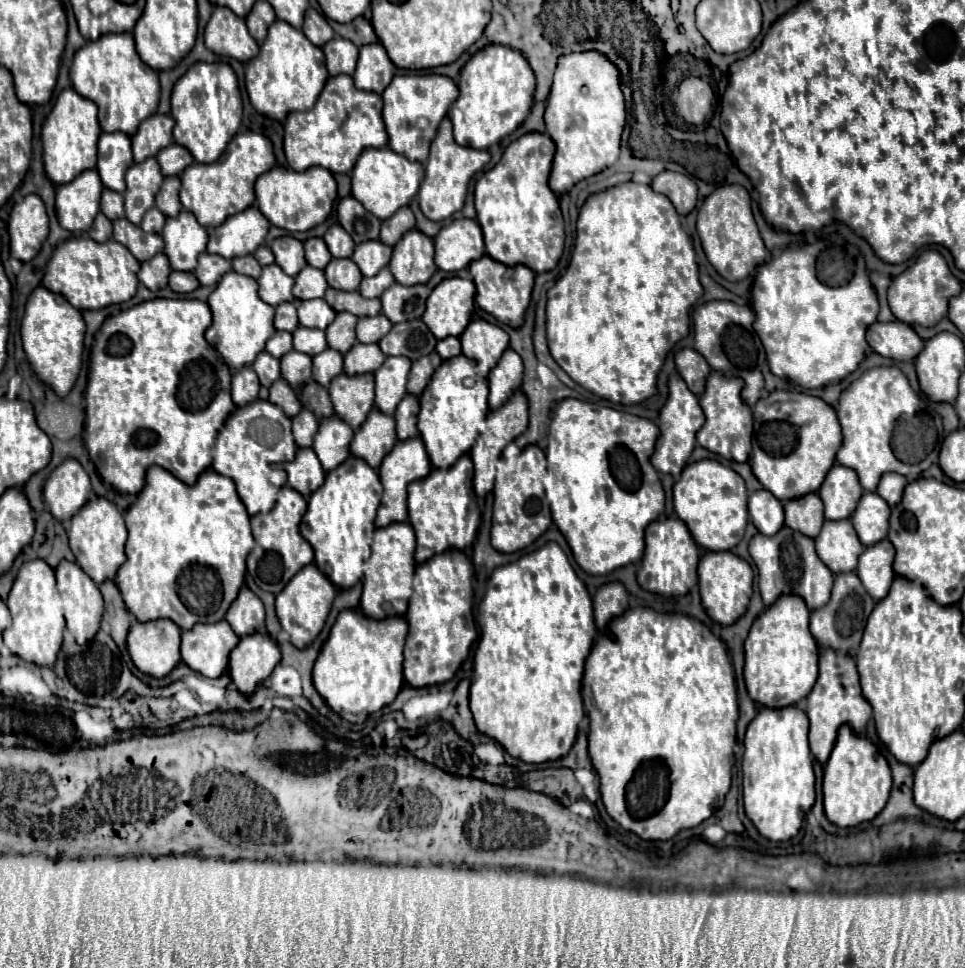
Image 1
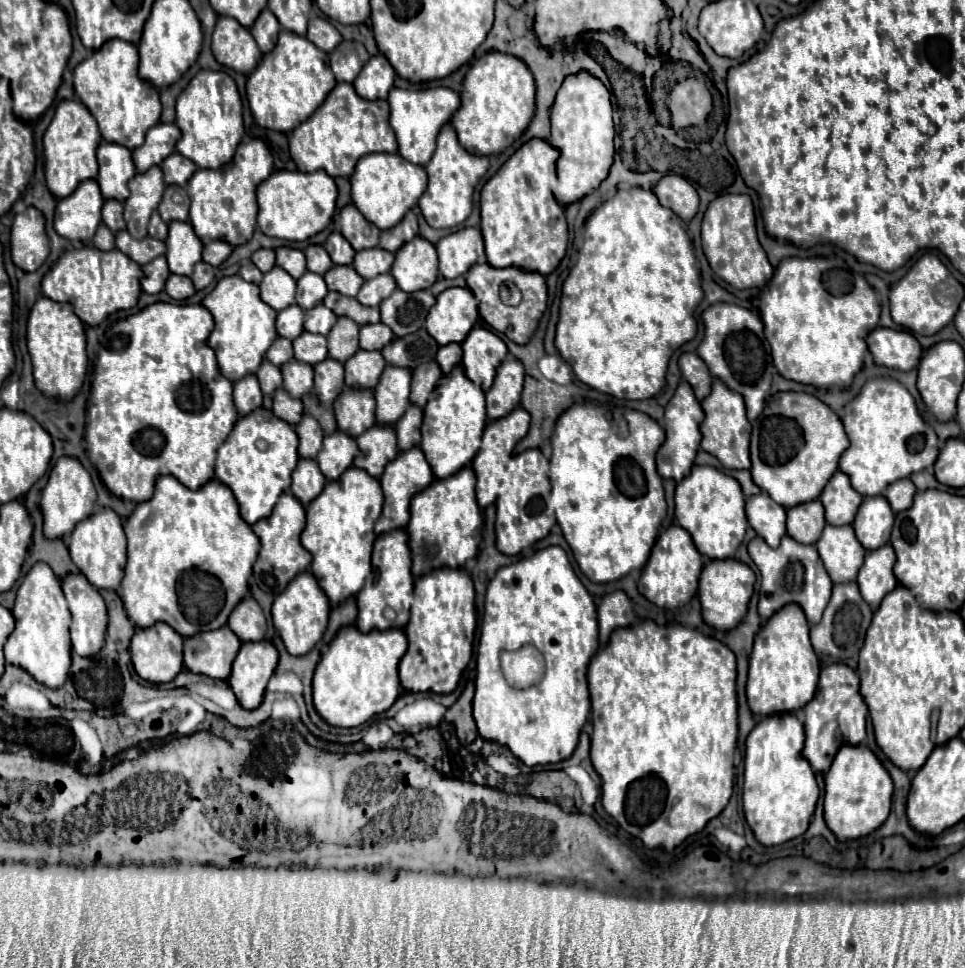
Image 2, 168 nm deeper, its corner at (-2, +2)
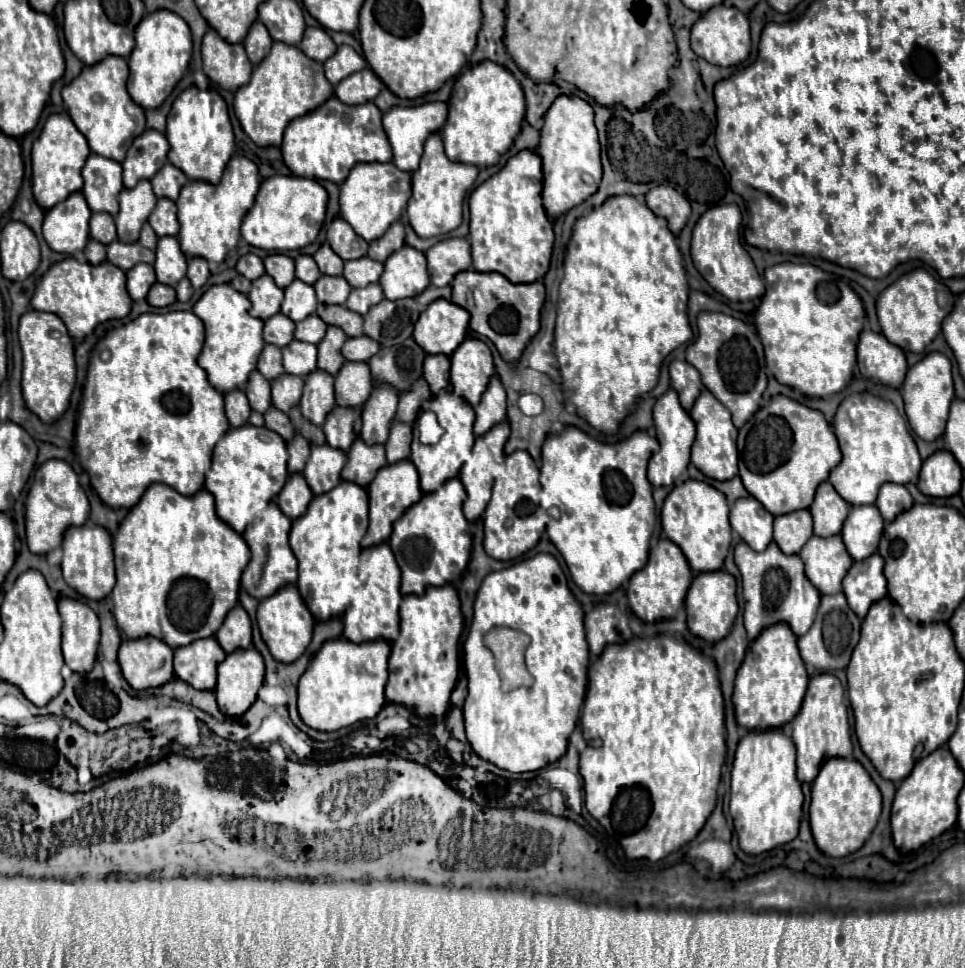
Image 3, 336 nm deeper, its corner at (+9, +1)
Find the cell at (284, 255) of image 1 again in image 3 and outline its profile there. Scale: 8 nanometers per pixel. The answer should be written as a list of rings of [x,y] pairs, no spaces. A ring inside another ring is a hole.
[[[286,254],[266,256],[264,266],[266,266],[266,274],[270,274],[280,288],[286,288],[296,278],[294,276],[294,260]]]

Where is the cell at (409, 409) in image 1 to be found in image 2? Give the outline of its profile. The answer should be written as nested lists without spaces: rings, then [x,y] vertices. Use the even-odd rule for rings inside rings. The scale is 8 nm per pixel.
[[[409,405],[409,409],[403,413],[403,417],[395,423],[397,425],[397,447],[401,451],[411,449],[413,445],[419,445],[421,421],[423,421],[423,411],[415,405]]]

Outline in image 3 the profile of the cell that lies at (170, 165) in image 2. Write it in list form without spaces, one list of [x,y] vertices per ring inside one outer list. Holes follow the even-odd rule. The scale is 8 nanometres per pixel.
[[[166,162],[152,178],[150,178],[152,186],[154,186],[154,194],[158,198],[178,198],[178,190],[188,182],[188,176],[176,168],[174,164]]]

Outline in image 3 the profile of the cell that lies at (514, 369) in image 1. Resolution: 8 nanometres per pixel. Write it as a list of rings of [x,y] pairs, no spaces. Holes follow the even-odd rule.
[[[498,374],[490,378],[488,388],[482,394],[482,402],[474,408],[474,412],[476,412],[476,422],[474,422],[476,436],[490,430],[490,426],[496,426],[498,422],[506,420],[506,390]]]

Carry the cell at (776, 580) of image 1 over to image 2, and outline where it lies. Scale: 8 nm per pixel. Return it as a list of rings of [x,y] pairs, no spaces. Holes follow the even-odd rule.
[[[785,535],[781,539],[781,545],[777,549],[771,549],[761,537],[755,537],[747,545],[747,551],[761,573],[761,589],[759,589],[757,609],[759,609],[759,617],[763,621],[767,621],[777,609],[781,609],[789,603],[797,603],[803,609],[803,613],[811,625],[821,621],[821,613],[823,613],[825,605],[829,603],[833,583],[831,583],[821,559],[819,559],[819,553],[813,545],[797,543],[795,539]]]

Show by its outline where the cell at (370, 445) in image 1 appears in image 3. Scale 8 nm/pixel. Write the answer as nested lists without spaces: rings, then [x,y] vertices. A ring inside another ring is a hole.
[[[356,438],[348,450],[348,462],[342,468],[342,480],[354,482],[366,488],[382,466],[386,466],[384,446],[382,444],[370,446],[362,438]]]

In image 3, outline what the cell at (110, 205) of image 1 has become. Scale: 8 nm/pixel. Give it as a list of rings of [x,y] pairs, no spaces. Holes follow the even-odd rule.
[[[94,212],[90,218],[90,236],[102,244],[110,244],[116,240],[114,218],[108,212]]]

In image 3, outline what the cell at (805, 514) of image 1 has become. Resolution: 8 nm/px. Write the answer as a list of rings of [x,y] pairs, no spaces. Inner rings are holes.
[[[796,510],[774,518],[774,542],[778,542],[784,554],[798,554],[812,534],[812,516],[808,510]]]

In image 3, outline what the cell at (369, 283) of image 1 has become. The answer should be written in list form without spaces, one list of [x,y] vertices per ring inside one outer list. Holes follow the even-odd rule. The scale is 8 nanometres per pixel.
[[[368,284],[364,288],[354,288],[350,292],[350,298],[346,300],[346,306],[358,314],[366,314],[366,310],[370,310],[370,306],[378,304],[384,298],[384,292],[380,288],[380,284]]]

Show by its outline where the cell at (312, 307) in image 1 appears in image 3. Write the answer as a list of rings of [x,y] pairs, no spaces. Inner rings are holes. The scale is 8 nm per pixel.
[[[310,314],[310,318],[304,318],[302,322],[296,324],[296,332],[294,336],[302,342],[310,342],[310,344],[318,344],[324,334],[326,334],[328,324],[322,322],[322,318],[318,318],[318,314]]]

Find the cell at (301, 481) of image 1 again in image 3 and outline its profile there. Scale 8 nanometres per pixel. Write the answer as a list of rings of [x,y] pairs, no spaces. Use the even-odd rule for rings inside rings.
[[[296,472],[296,474],[288,476],[282,492],[278,494],[278,506],[282,506],[282,512],[294,520],[294,518],[298,518],[298,514],[302,514],[302,510],[306,510],[312,496],[314,494],[312,494],[304,474]]]

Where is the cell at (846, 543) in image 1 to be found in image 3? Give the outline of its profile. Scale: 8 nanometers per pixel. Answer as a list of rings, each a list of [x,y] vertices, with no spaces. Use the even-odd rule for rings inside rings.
[[[812,536],[800,552],[806,562],[806,576],[820,594],[838,594],[842,590],[842,578],[852,566],[852,558],[842,542],[842,536]]]

